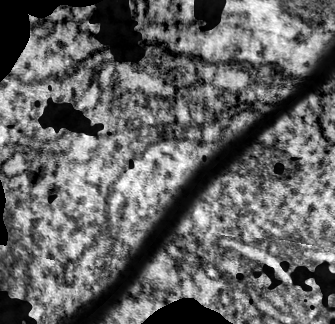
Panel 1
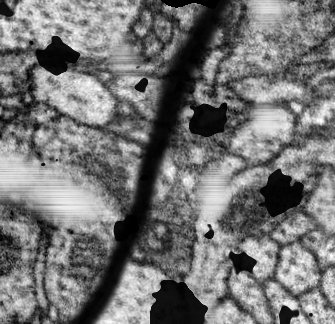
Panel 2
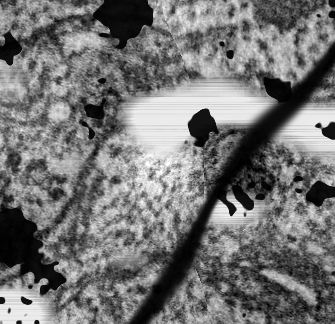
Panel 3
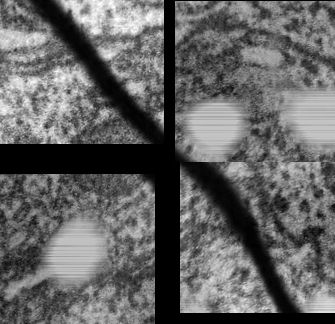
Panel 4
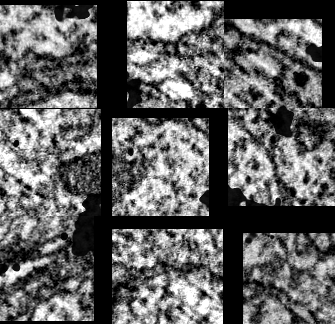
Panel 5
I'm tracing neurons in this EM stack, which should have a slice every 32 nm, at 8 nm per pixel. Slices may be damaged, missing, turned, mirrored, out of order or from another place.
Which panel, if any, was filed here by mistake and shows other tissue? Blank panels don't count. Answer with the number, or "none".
2

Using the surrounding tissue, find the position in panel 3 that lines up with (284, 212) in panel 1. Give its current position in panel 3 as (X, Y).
(270, 231)

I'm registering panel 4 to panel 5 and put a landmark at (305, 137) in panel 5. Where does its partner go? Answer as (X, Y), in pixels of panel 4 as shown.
(296, 156)

